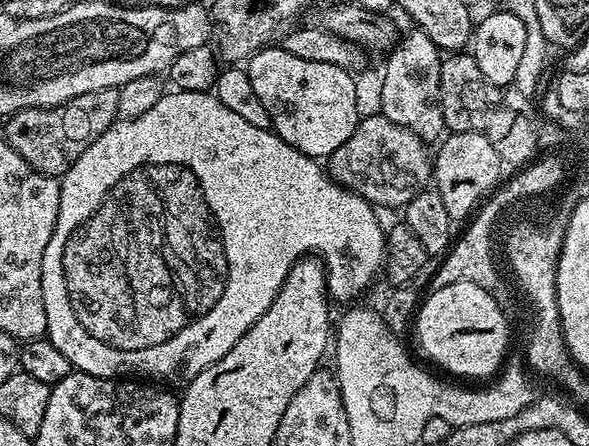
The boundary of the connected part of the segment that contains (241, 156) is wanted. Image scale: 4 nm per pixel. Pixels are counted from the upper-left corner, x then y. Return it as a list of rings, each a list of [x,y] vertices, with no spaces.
[[[164,92],[163,97],[157,99],[154,109],[145,111],[140,117],[119,119],[110,125],[97,140],[85,147],[82,155],[67,168],[59,181],[57,223],[41,263],[46,338],[81,373],[112,379],[120,375],[139,375],[135,373],[142,373],[145,376],[142,378],[149,379],[155,373],[154,380],[159,383],[189,382],[201,375],[205,367],[217,363],[217,359],[221,359],[225,351],[229,351],[229,347],[233,347],[233,343],[237,343],[237,339],[241,339],[241,335],[245,335],[245,331],[269,309],[269,301],[277,295],[277,291],[281,291],[289,271],[304,255],[321,255],[323,267],[327,271],[327,291],[332,302],[358,302],[355,300],[374,283],[375,276],[378,273],[380,276],[385,269],[387,238],[384,226],[379,226],[378,215],[364,197],[331,180],[316,158],[307,157],[301,151],[284,145],[271,129],[245,123],[241,115],[229,111],[225,103],[218,101],[214,92]]]

